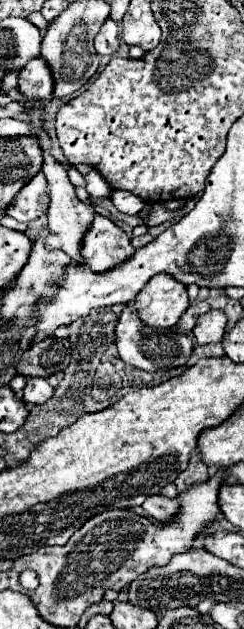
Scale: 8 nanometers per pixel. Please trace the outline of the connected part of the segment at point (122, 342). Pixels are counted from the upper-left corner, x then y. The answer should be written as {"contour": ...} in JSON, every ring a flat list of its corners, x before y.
{"contour":[[126,305,122,315,118,317,118,325,116,325,116,345,120,351,120,359,136,369,142,371,168,371,180,365,186,365,188,357,194,351,192,339,182,333,178,327,170,327,170,329,152,329,140,323,138,313,134,309,134,305]]}

